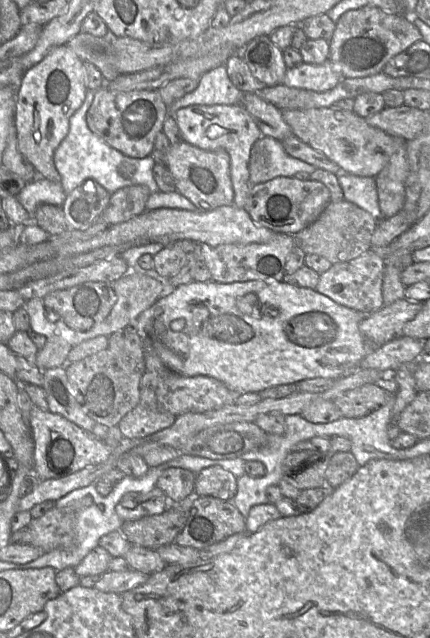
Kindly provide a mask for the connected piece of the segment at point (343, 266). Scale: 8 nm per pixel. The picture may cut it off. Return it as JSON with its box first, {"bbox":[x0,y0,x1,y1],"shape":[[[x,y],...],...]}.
{"bbox":[315,250,385,314],"shape":[[[372,250],[365,252],[364,254],[358,256],[349,261],[332,264],[331,267],[324,273],[320,274],[319,282],[315,290],[334,302],[343,305],[345,307],[354,309],[365,314],[370,314],[374,311],[379,310],[384,306],[382,297],[382,283],[384,277],[384,264],[385,261],[377,253]]]}

